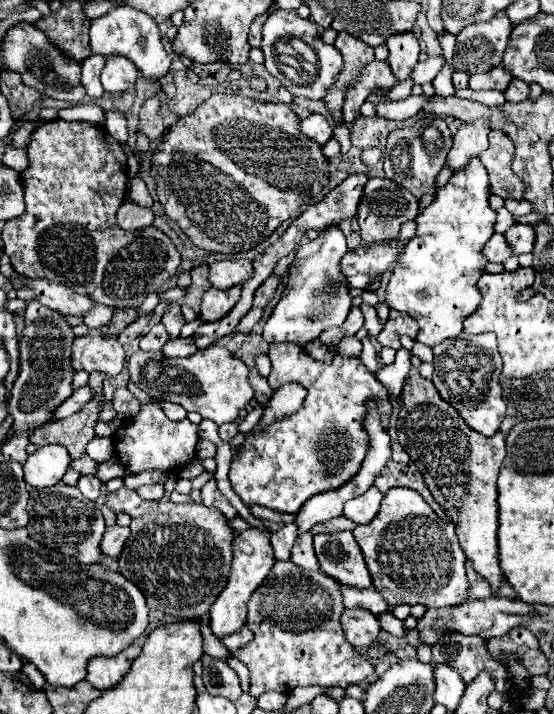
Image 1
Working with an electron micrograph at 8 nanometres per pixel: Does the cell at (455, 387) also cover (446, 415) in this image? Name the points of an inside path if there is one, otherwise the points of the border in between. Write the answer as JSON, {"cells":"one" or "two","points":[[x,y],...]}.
{"cells":"two","points":[[431,380],[440,396],[458,411],[458,414],[464,418],[470,428],[489,437],[499,430]]}

